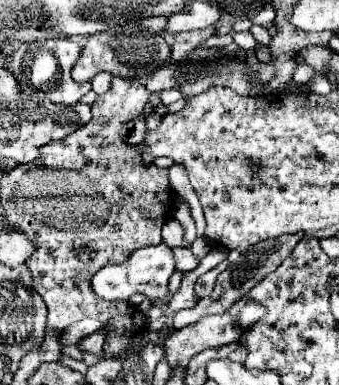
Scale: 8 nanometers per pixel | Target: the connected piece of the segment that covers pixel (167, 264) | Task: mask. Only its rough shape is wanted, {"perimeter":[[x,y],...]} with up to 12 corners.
{"perimeter":[[163,241],[101,267],[91,285],[107,301],[167,295],[175,271]]}

